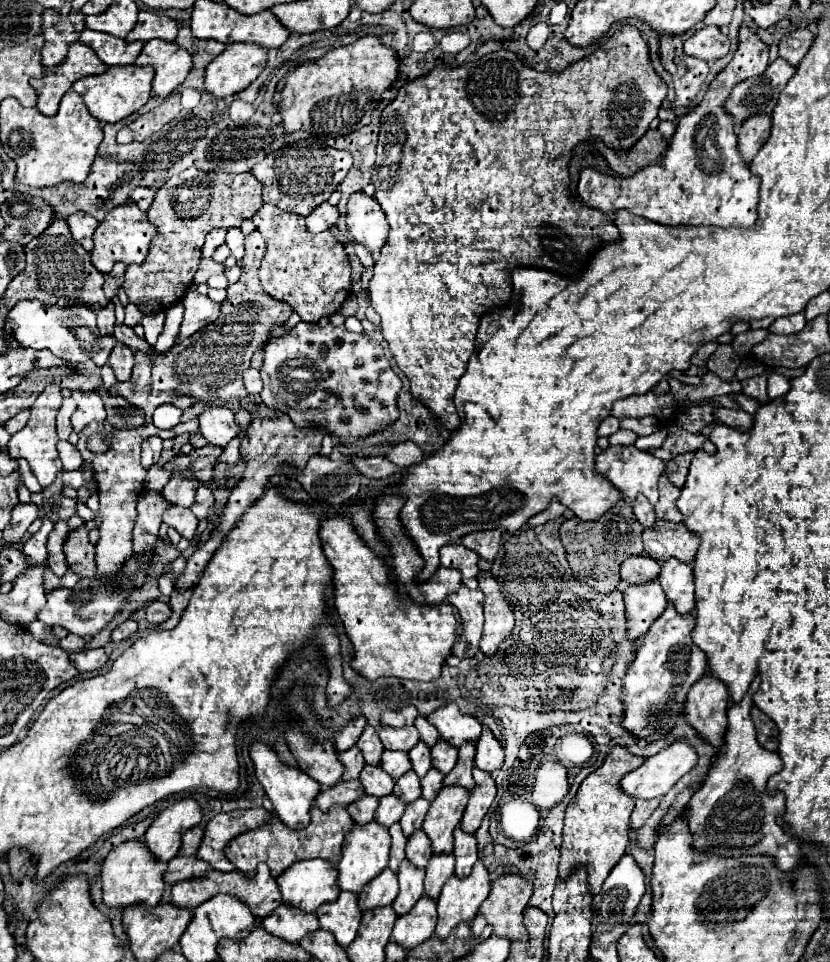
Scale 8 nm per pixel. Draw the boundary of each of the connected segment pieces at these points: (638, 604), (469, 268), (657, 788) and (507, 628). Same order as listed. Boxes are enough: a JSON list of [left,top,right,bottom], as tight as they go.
[[624,578,668,638],[370,26,666,430],[620,738,698,798],[478,572,514,656]]

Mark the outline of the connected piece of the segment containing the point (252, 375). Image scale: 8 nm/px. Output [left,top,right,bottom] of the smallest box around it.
[244,368,262,394]

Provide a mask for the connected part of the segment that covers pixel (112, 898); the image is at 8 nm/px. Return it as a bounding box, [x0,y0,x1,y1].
[102,840,166,908]

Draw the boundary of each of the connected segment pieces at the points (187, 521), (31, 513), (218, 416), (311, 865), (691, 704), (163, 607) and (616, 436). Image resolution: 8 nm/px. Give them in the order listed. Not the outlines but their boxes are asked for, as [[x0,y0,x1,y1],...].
[[162,506,198,538],[4,502,40,542],[196,406,240,448],[276,860,340,912],[686,672,728,748],[146,600,172,626],[608,430,638,446]]

